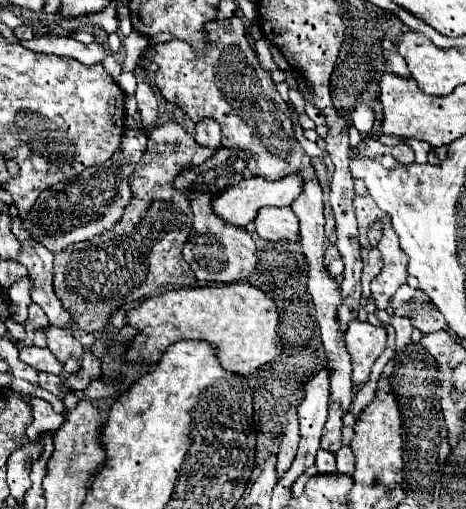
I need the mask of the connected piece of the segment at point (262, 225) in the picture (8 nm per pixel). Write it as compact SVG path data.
M263 208L255 218L257 234L265 240L285 240L301 242L299 238L299 218L291 208Z

